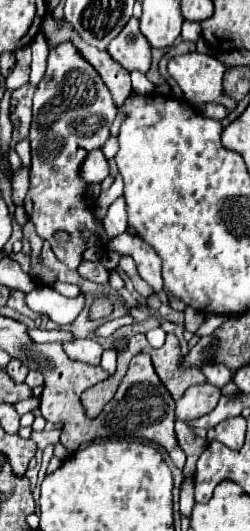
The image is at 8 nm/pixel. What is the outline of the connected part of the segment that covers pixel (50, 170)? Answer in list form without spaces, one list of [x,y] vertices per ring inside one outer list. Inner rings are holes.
[[[63,42],[61,46],[53,48],[49,52],[47,60],[47,72],[43,80],[39,82],[33,98],[33,120],[31,120],[31,130],[29,130],[29,140],[31,140],[31,188],[25,198],[25,210],[29,220],[35,226],[35,232],[51,244],[51,250],[55,256],[71,270],[77,270],[81,264],[83,252],[89,246],[107,246],[109,236],[103,228],[101,222],[95,218],[95,204],[85,198],[87,192],[87,182],[79,176],[81,174],[81,164],[87,158],[91,150],[97,150],[105,144],[109,138],[109,126],[117,116],[117,106],[113,104],[113,98],[103,84],[101,76],[95,72],[93,66],[89,66],[75,50],[71,42]],[[57,232],[67,232],[67,240],[57,240]]]

